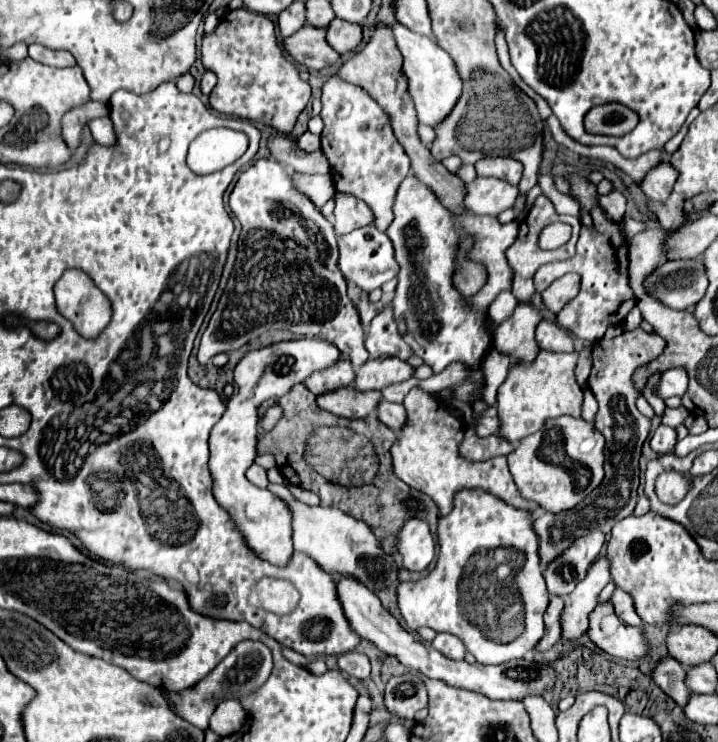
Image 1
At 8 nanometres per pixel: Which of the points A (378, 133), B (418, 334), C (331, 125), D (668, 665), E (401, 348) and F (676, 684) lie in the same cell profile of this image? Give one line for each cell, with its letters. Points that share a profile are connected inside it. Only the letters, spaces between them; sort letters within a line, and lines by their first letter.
A C
B
D F
E

